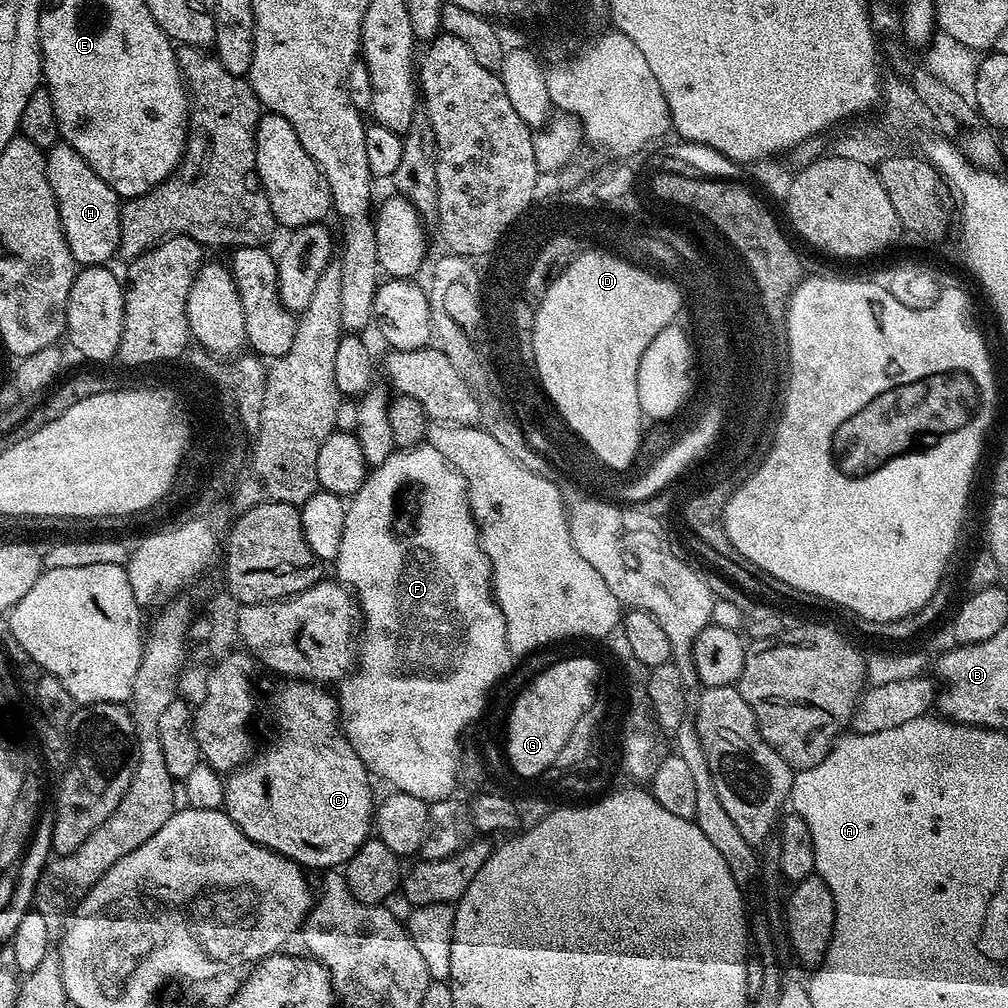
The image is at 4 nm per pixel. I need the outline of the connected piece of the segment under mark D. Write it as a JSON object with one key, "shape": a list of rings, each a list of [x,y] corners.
{"shape":[[[584,250],[572,261],[569,268],[564,269],[559,276],[553,280],[546,294],[542,298],[541,305],[535,313],[533,330],[536,331],[536,357],[538,358],[538,371],[544,372],[544,384],[552,391],[554,402],[560,404],[569,419],[577,424],[584,432],[584,436],[590,437],[594,452],[599,452],[601,464],[614,462],[625,462],[628,464],[628,456],[632,456],[632,448],[636,448],[636,355],[640,348],[648,343],[648,336],[656,332],[660,320],[668,317],[668,309],[674,304],[674,294],[668,284],[660,284],[660,275],[631,259],[620,254],[613,254],[608,250]]]}

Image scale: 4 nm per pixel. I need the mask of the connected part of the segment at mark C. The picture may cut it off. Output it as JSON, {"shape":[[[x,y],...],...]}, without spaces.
{"shape":[[[289,679],[282,684],[284,685],[276,692],[276,704],[280,707],[280,712],[276,712],[272,716],[273,722],[276,723],[276,737],[265,746],[261,756],[253,755],[251,759],[241,764],[227,777],[223,811],[227,812],[228,817],[236,823],[238,830],[242,830],[242,834],[246,834],[246,838],[258,842],[263,848],[282,854],[308,870],[311,868],[332,870],[337,866],[347,864],[350,857],[370,839],[370,833],[374,828],[374,799],[372,800],[371,784],[373,781],[370,779],[368,767],[364,765],[362,758],[358,758],[354,746],[350,746],[350,742],[344,737],[344,730],[340,726],[340,706],[337,697],[333,693],[331,696],[328,693],[331,691],[327,687],[314,684],[310,680]]]}

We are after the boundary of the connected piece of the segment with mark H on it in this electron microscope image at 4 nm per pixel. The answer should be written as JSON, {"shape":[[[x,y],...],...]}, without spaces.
{"shape":[[[58,142],[47,149],[46,178],[50,182],[50,190],[54,190],[54,202],[58,206],[58,218],[62,222],[62,230],[66,242],[70,246],[70,254],[77,265],[107,265],[111,256],[117,255],[120,246],[120,209],[121,197],[74,150],[66,143]]]}

